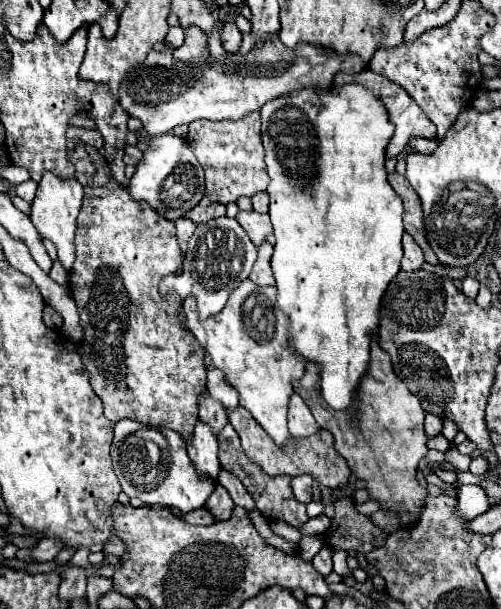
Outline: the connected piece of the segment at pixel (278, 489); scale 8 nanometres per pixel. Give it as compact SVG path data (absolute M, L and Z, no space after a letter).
M225 425L225 429L221 431L219 435L219 463L223 469L227 469L229 473L233 473L243 485L245 489L253 495L255 503L257 503L257 509L267 517L267 519L273 519L273 521L285 521L289 523L291 527L299 529L299 521L309 521L307 513L305 513L305 503L297 501L293 491L291 491L291 477L287 475L281 475L281 477L269 477L265 475L241 449L239 445L239 435L235 433L235 429L231 425Z

